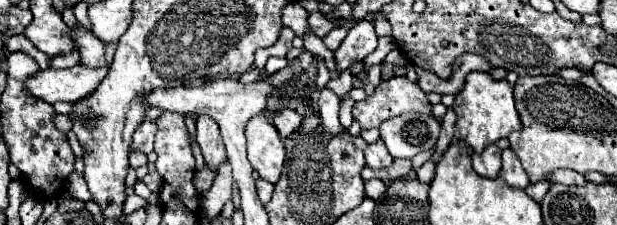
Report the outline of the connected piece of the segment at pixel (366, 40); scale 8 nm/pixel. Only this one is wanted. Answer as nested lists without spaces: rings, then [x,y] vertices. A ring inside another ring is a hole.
[[[360,20],[344,38],[342,46],[334,52],[338,68],[344,72],[356,62],[362,62],[370,52],[376,50],[378,36],[374,32],[374,26],[366,20]]]

